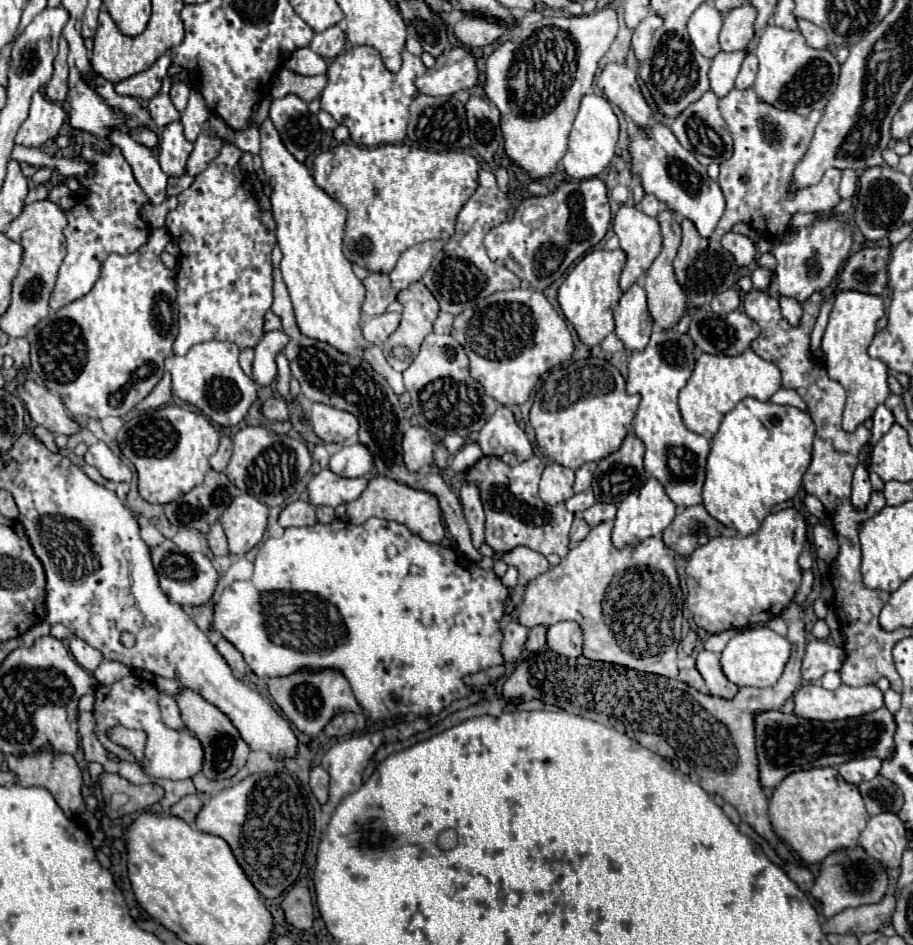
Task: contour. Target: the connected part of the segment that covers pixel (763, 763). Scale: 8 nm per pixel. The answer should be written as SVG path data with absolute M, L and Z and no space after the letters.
M883 706L871 714L835 720L835 722L813 722L797 718L795 714L783 714L779 710L769 710L757 716L757 758L759 758L759 782L763 788L775 788L785 776L809 768L837 768L853 758L877 756L887 760L893 756L893 734L895 720L893 714Z

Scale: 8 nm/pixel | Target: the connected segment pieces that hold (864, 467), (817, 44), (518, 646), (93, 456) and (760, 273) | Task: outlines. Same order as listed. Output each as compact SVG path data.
M867 456L867 458L855 468L851 504L853 504L853 508L861 510L861 508L867 508L869 498L871 498L871 482L869 482L869 456Z
M797 20L797 24L799 24L799 32L805 36L805 40L811 48L819 48L819 50L827 48L827 44L829 44L827 34L819 26L815 26L811 22L805 22L805 20Z
M509 622L505 632L503 632L503 640L501 640L501 654L507 662L513 662L521 650L525 648L525 640L527 640L527 628L521 626L519 622Z
M97 442L89 446L85 454L85 462L95 466L103 478L113 480L113 482L129 482L131 480L131 470L121 462L119 456L115 456L105 442Z
M755 268L751 274L751 280L757 290L767 290L771 284L771 274L765 268Z

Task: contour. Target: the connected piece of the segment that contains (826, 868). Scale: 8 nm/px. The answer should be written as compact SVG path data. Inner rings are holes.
M861 846L829 854L821 862L821 872L811 888L811 896L821 902L821 912L825 918L831 918L837 912L851 906L875 904L885 894L887 894L887 870L877 860L873 860Z

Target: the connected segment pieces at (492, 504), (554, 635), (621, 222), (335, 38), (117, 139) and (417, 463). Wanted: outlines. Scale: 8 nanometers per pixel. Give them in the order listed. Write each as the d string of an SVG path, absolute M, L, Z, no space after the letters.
M483 456L477 464L473 464L465 482L475 484L481 492L483 510L487 516L485 522L485 542L503 556L517 546L527 546L543 556L559 554L565 556L569 552L569 528L573 522L573 514L567 512L565 504L547 506L537 492L537 484L541 472L545 470L545 462L539 456L531 456L517 466L507 466L497 456Z
M557 622L547 628L547 646L561 654L577 658L581 656L581 628L577 622Z
M621 206L613 220L613 230L619 236L621 250L627 254L627 264L619 280L619 286L625 292L629 286L641 280L641 276L659 256L661 230L659 222L641 212L637 206Z
M331 26L331 28L315 34L315 38L313 38L309 48L313 52L317 52L319 56L331 60L331 58L335 58L343 50L343 46L345 46L343 30L339 26Z
M117 130L111 132L109 140L121 148L125 160L131 164L133 174L137 184L145 190L147 198L151 200L151 204L161 204L167 200L165 188L167 188L167 174L163 174L157 158L151 154L149 148L137 144L127 132Z
M411 426L403 436L403 460L411 472L433 462L431 434L421 426Z

